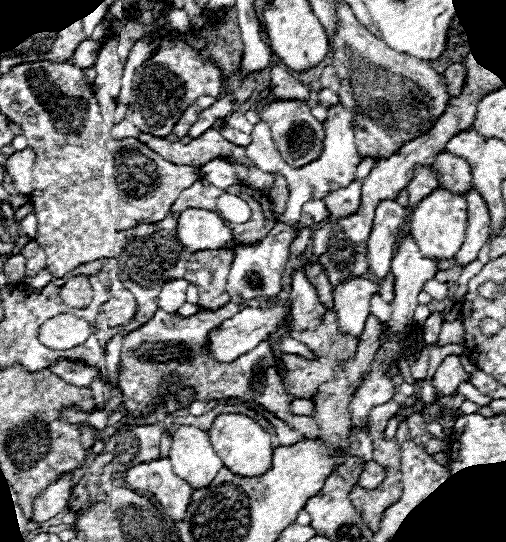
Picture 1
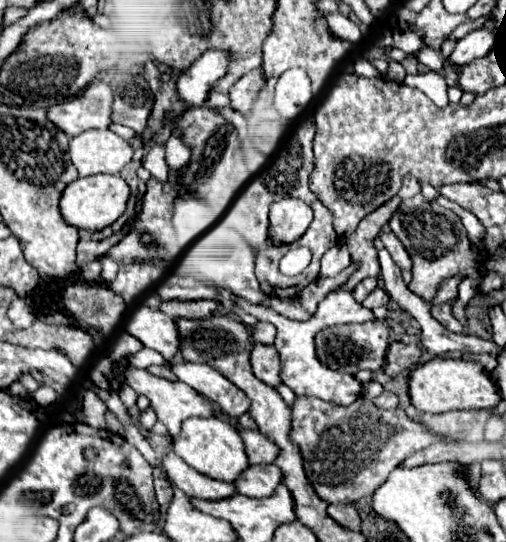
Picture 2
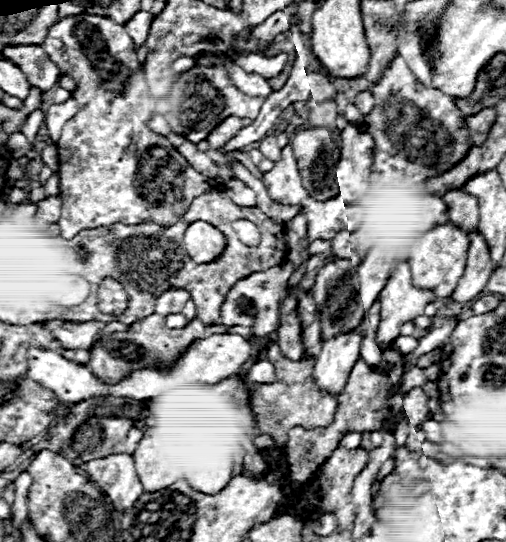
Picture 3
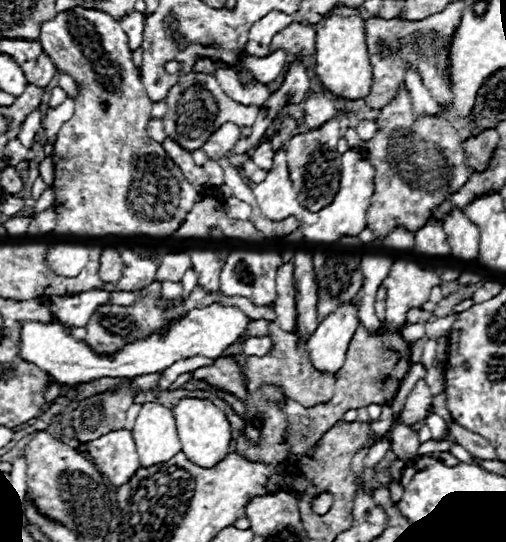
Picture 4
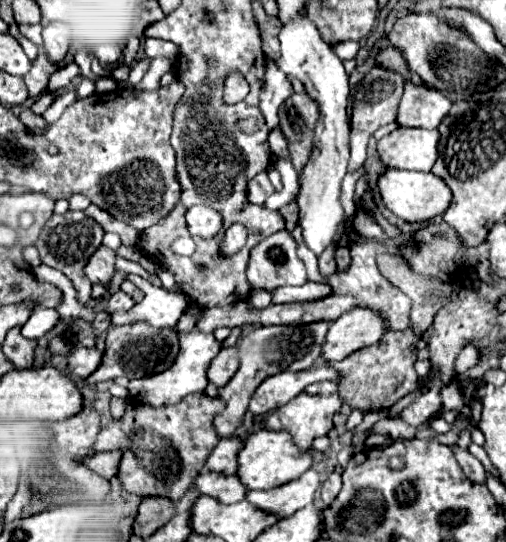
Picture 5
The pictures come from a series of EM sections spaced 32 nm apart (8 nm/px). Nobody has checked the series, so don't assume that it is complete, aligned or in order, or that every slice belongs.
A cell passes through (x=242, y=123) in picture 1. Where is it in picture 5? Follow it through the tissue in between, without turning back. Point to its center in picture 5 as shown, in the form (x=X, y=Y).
(x=118, y=300)

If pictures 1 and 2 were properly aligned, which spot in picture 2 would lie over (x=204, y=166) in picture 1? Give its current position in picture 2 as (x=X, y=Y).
(x=347, y=249)

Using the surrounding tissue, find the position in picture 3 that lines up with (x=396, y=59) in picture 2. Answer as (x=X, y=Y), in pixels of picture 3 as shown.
(x=37, y=153)

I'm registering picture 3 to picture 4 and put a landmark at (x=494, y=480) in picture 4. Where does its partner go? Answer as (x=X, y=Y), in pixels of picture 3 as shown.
(x=490, y=478)

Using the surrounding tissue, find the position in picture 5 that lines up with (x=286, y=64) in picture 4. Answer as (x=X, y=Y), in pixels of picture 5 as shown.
(x=40, y=336)

